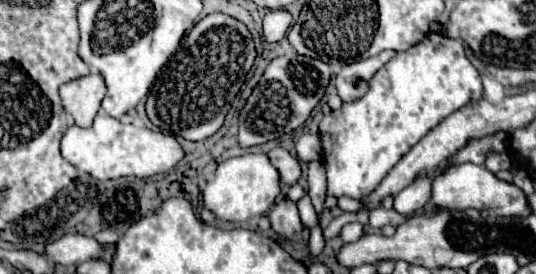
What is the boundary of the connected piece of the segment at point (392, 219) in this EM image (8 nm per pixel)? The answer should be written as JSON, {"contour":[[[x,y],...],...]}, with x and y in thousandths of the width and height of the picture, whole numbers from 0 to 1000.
{"contour":[[[698,759],[690,774],[690,803],[687,803],[687,825],[690,832],[713,832],[720,818],[731,818],[731,825],[743,825],[750,818],[757,796],[750,781],[743,781],[739,766],[716,766],[716,759]]]}

